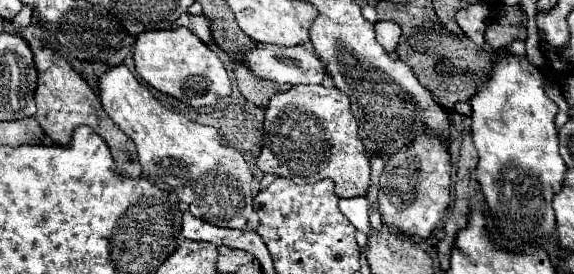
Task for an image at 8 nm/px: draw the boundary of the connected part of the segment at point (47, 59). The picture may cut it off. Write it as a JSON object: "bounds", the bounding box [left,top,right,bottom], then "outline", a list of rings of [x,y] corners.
{"bounds":[23,26,141,178],"outline":[[[29,26],[23,32],[23,38],[29,42],[33,54],[35,54],[35,64],[39,72],[37,80],[37,92],[35,92],[35,102],[37,102],[37,122],[45,130],[45,134],[59,146],[69,146],[73,130],[77,126],[89,126],[95,130],[109,146],[113,160],[117,164],[117,172],[121,176],[129,178],[139,178],[141,176],[141,166],[137,160],[137,150],[135,144],[111,122],[111,118],[105,114],[99,96],[89,88],[89,84],[71,68],[69,62],[65,62],[59,54],[55,54],[49,46],[43,46],[41,42],[41,28],[39,26]]]}

